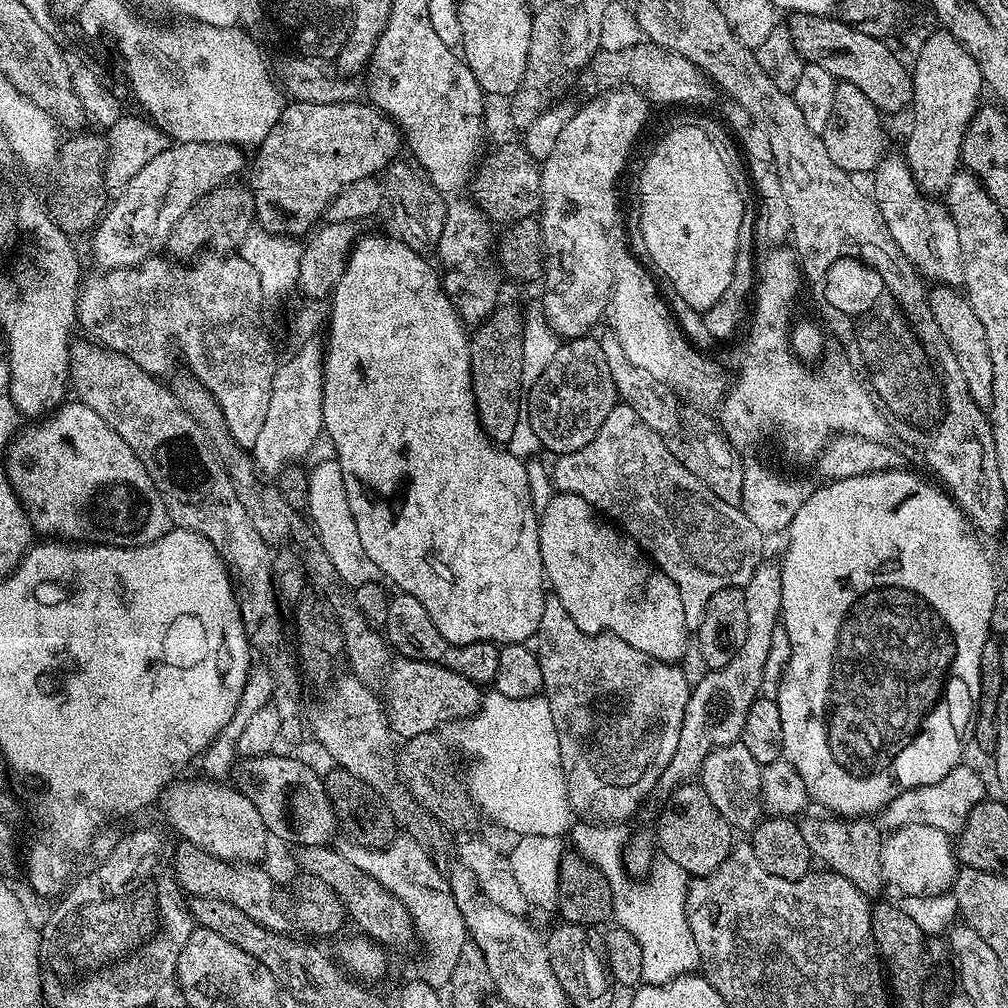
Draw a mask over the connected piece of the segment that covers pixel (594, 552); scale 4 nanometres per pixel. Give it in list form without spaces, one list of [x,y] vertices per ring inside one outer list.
[[[556,492],[538,519],[547,583],[558,602],[562,602],[566,614],[574,618],[574,626],[583,632],[622,638],[622,642],[630,642],[634,650],[642,650],[642,654],[650,654],[650,658],[680,662],[688,644],[690,648],[690,629],[686,626],[686,614],[682,614],[682,597],[678,594],[678,586],[674,586],[664,571],[652,563],[640,545],[601,519],[596,509],[591,508],[584,498],[578,498],[578,494]]]

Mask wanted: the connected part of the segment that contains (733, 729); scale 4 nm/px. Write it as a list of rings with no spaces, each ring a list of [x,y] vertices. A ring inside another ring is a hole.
[[[762,562],[758,570],[754,570],[754,578],[750,578],[743,588],[746,598],[746,642],[742,642],[742,650],[738,650],[738,654],[734,654],[734,658],[726,662],[724,668],[705,671],[705,676],[697,684],[695,681],[691,685],[674,758],[670,758],[670,766],[666,766],[660,775],[661,789],[672,790],[699,777],[702,762],[706,762],[714,749],[726,748],[740,740],[746,726],[746,714],[750,714],[750,706],[761,695],[762,669],[766,667],[770,641],[774,638],[774,630],[782,616],[780,564],[768,563]]]

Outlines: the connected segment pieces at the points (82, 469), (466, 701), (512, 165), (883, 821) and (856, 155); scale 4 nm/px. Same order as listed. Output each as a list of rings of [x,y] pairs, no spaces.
[[[65,402],[47,418],[33,424],[36,424],[33,428],[26,429],[24,433],[21,431],[13,439],[6,457],[6,463],[8,463],[6,471],[8,481],[12,483],[12,488],[16,492],[17,498],[20,499],[21,506],[24,507],[24,513],[28,515],[29,524],[37,533],[41,532],[41,537],[55,538],[61,542],[87,542],[90,544],[109,544],[115,548],[137,548],[143,544],[152,544],[158,538],[162,538],[165,532],[169,531],[170,521],[166,502],[160,496],[159,490],[155,488],[145,466],[138,460],[130,446],[89,406],[79,402],[73,402],[73,404]]]
[[[393,659],[387,680],[386,715],[397,737],[407,738],[427,732],[436,732],[443,724],[450,723],[451,725],[453,722],[468,719],[480,708],[481,685],[470,682],[470,678],[462,678],[462,674],[446,666],[438,666],[434,662]]]
[[[520,142],[504,144],[497,152],[491,152],[487,153],[486,159],[479,165],[470,185],[474,203],[496,226],[507,226],[518,219],[536,216],[540,207],[541,165]]]
[[[957,766],[942,778],[942,782],[934,782],[926,786],[918,786],[898,794],[898,798],[884,805],[878,813],[878,824],[881,829],[895,830],[907,824],[934,826],[949,834],[959,833],[966,822],[970,810],[975,804],[985,799],[984,780],[972,768]]]
[[[845,80],[839,81],[834,90],[832,117],[830,122],[826,122],[826,130],[822,134],[830,162],[849,174],[875,173],[889,151],[888,136],[884,133],[884,124],[880,120],[883,120],[882,114],[874,106],[874,102],[870,102],[870,98],[866,98],[866,94],[858,90],[858,86]]]

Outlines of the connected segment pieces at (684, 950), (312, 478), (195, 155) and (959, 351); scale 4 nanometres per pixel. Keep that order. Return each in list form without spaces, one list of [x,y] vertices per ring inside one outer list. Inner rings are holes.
[[[660,858],[653,863],[652,870],[644,881],[648,885],[648,888],[644,888],[644,924],[632,924],[630,932],[630,934],[636,932],[634,939],[638,942],[638,946],[642,946],[643,983],[665,984],[679,976],[695,973],[700,966],[698,946],[694,946],[694,934],[690,934],[690,926],[684,913],[684,903],[690,883],[688,873],[674,866],[674,862]]]
[[[334,458],[316,464],[308,472],[308,499],[306,516],[320,539],[322,550],[334,562],[334,570],[340,576],[340,584],[357,586],[375,581],[380,576],[370,554],[362,546],[358,526],[354,526],[354,514],[350,514],[350,498],[346,498],[346,482],[342,482],[342,466]]]
[[[190,142],[189,144],[173,143],[163,150],[156,158],[151,159],[142,170],[131,178],[124,188],[115,193],[101,221],[96,225],[92,236],[92,256],[96,259],[99,269],[116,271],[124,268],[135,268],[144,261],[153,259],[159,248],[167,245],[174,226],[198,202],[200,196],[205,196],[210,190],[219,188],[221,184],[229,183],[240,171],[245,171],[245,149],[238,144],[215,144],[214,142]]]
[[[936,286],[928,292],[928,305],[938,327],[942,329],[942,335],[946,337],[946,342],[950,342],[950,350],[954,350],[954,359],[962,370],[962,378],[966,378],[966,390],[970,390],[970,398],[974,398],[979,408],[991,409],[994,362],[990,362],[986,330],[982,327],[982,322],[978,322],[978,314],[974,314],[967,295],[944,286]]]

